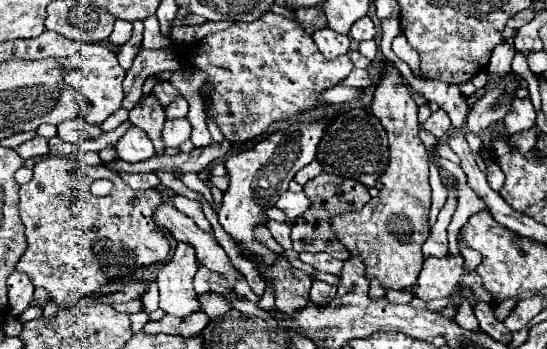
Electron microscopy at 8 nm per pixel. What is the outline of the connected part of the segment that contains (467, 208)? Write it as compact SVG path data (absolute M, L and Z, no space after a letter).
M434 159L434 163L442 169L446 169L454 179L456 179L456 189L458 189L458 209L452 217L452 223L448 225L448 241L457 241L458 233L462 229L462 225L466 223L466 219L482 209L486 209L486 203L470 189L468 181L466 181L466 173L462 171L460 165L454 165L452 161L446 161L446 159Z

